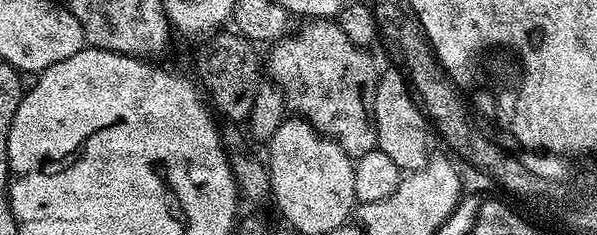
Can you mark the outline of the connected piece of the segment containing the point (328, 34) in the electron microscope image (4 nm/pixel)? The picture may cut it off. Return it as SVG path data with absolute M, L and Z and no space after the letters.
M311 18L296 36L287 34L274 45L275 48L265 56L265 72L270 83L283 92L287 99L288 109L296 117L307 120L323 136L327 136L345 154L358 158L376 151L375 143L375 111L373 110L373 94L379 81L380 65L375 65L372 54L366 48L358 48L349 38L345 38L345 30L331 18Z

